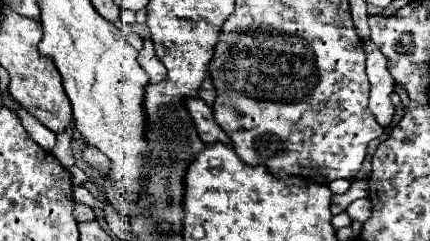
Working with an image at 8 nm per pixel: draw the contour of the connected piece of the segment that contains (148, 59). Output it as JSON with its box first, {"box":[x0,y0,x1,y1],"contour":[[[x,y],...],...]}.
{"box":[138,41,166,83],"contour":[[[146,41],[142,51],[138,53],[138,63],[142,65],[142,69],[150,75],[150,83],[158,83],[166,77],[166,69],[162,67],[162,63],[158,61],[158,57],[154,55],[154,45],[152,41]]]}

